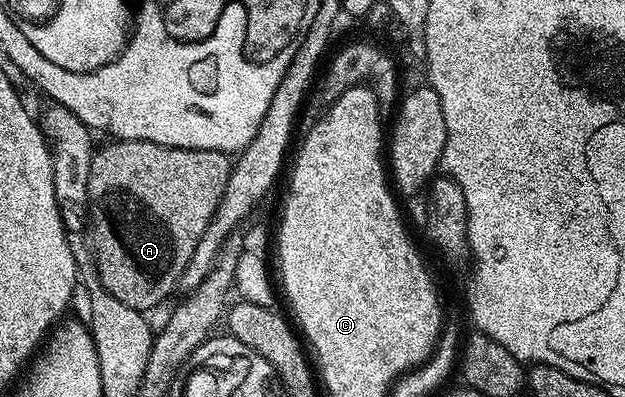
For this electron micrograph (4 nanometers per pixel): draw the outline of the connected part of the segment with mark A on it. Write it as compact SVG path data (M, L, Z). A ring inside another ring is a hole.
M115 139L107 148L99 147L93 153L88 177L88 235L99 276L112 295L146 314L177 289L184 266L188 266L188 258L192 258L192 250L200 242L200 234L208 230L208 222L212 222L212 214L220 206L231 167L231 157L224 152L160 146L147 140Z

